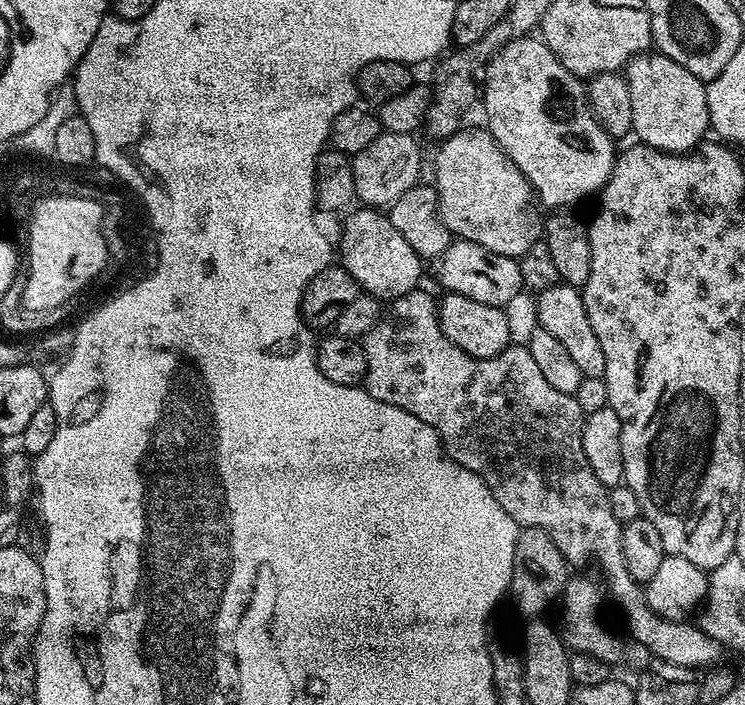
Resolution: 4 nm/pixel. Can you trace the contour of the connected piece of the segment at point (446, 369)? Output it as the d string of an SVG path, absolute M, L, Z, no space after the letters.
M410 291L405 296L399 296L396 300L391 301L383 309L382 315L373 328L362 337L364 353L366 354L366 374L364 375L366 391L374 398L378 398L378 402L398 406L402 410L414 414L414 418L422 418L422 422L426 422L426 426L430 426L439 434L445 452L454 462L458 462L466 470L470 470L484 479L486 486L494 494L494 498L498 498L498 506L502 506L502 510L506 510L506 514L510 514L513 522L520 528L544 528L550 534L554 546L558 546L558 550L562 550L564 559L568 561L569 565L576 566L576 564L586 563L587 560L596 560L597 566L604 571L604 576L608 579L607 595L609 592L620 603L621 610L628 615L629 637L633 641L641 643L642 646L646 646L652 658L657 661L660 659L664 664L673 664L676 668L704 668L703 670L708 670L719 665L716 663L719 662L720 651L722 651L720 641L707 636L695 623L688 624L689 622L684 620L664 620L654 610L650 610L647 602L644 601L641 581L635 580L630 574L630 570L626 570L626 558L622 558L622 542L620 541L622 526L610 510L609 489L604 488L598 482L598 478L594 478L594 470L590 470L590 462L586 462L586 454L582 450L582 426L586 412L585 409L580 409L579 399L570 394L562 394L562 390L554 390L554 386L550 386L550 382L546 382L546 377L538 371L538 366L534 363L534 358L530 358L527 347L509 346L501 356L479 360L466 354L458 346L454 346L454 342L450 342L450 338L446 338L446 334L440 329L437 301L435 299L432 301L430 293L420 291Z

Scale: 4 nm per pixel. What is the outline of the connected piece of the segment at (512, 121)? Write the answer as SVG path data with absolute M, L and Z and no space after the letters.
M529 34L511 40L504 49L492 58L483 69L482 104L484 116L488 119L486 131L498 142L498 146L512 161L518 170L527 178L532 187L535 199L545 209L564 210L568 204L576 204L587 196L595 197L603 189L616 165L618 148L615 148L613 137L608 135L592 115L586 88L583 83L546 47L543 39Z

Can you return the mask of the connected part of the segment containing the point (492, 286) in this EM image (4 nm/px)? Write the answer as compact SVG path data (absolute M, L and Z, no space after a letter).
M453 239L452 243L446 246L446 250L442 250L442 254L436 257L434 267L436 280L445 288L443 290L445 293L474 298L474 302L482 302L486 306L503 308L510 302L510 298L514 298L514 294L518 294L524 288L519 259L503 256L494 250L486 250L486 246L478 246L469 240Z

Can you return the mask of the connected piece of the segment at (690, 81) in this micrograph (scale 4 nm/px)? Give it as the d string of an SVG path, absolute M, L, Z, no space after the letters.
M641 54L628 61L626 79L630 90L632 132L639 143L648 148L657 148L659 152L688 154L707 137L704 135L709 135L707 87L705 81L690 74L690 70L686 70L686 66L678 66L678 62L674 62L668 56Z

